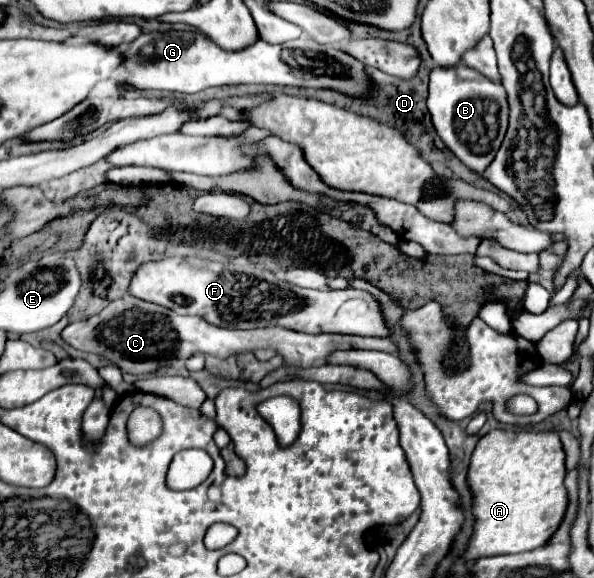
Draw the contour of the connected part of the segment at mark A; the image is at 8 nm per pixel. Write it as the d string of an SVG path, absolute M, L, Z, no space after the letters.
M497 428L485 434L473 450L467 476L475 496L477 522L465 560L515 554L547 544L569 504L565 474L565 450L555 430Z

